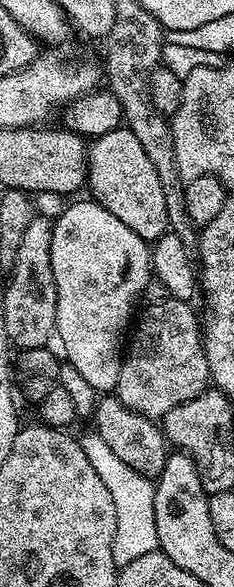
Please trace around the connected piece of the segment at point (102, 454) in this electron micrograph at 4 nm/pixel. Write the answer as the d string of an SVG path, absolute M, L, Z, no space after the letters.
M96 433L80 436L79 439L83 453L87 453L87 461L95 465L95 473L107 485L111 493L111 501L115 501L115 541L113 542L113 556L118 568L125 567L143 553L158 550L157 534L155 533L155 483L148 475L135 473L131 465L119 461L119 456L112 451Z

